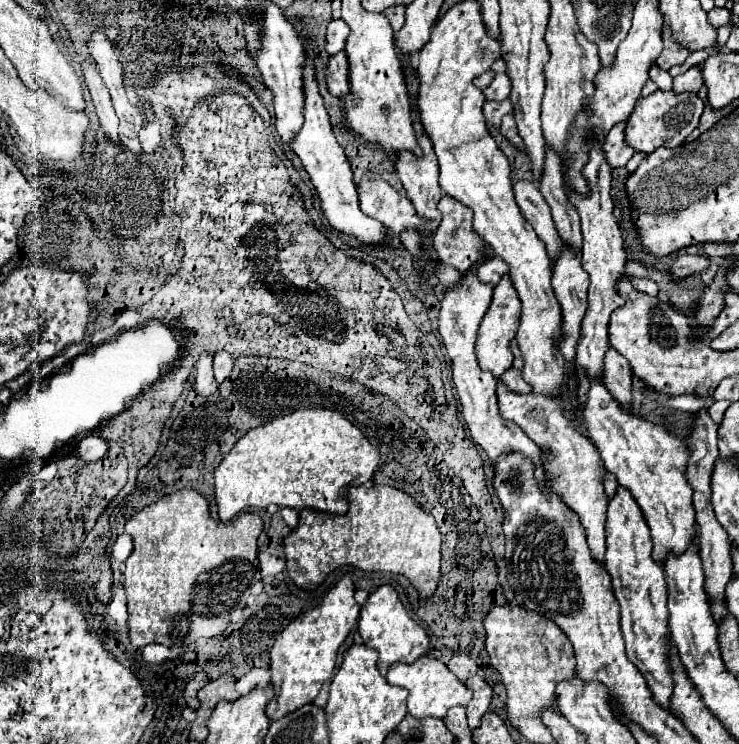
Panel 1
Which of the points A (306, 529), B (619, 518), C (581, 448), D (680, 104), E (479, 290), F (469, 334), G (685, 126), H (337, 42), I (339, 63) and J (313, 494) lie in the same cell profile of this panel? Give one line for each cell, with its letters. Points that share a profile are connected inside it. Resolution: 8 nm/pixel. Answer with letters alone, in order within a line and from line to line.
A
B
C
D G
E F
H
I
J

